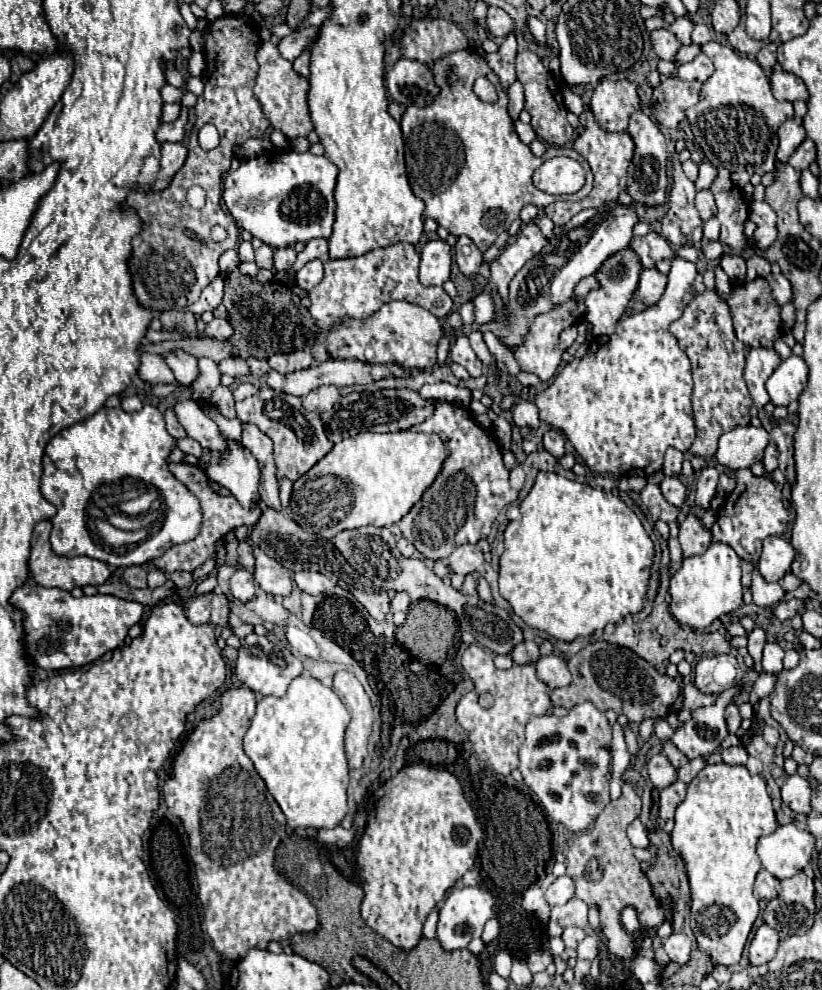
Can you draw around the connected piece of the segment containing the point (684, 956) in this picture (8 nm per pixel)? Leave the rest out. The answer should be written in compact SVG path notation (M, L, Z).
M672 933L668 939L664 939L664 949L668 957L680 965L690 959L690 947L690 939L684 933Z

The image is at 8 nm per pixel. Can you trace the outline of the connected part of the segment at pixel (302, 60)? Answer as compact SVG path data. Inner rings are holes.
M302 53L294 63L292 63L292 67L294 67L294 71L296 73L300 73L302 77L308 77L308 73L310 73L310 69L308 69L308 65L310 65L310 53Z

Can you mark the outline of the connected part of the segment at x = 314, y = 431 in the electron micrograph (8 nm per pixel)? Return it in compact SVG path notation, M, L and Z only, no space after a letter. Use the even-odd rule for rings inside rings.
M264 385L252 397L236 403L236 411L242 421L254 423L262 433L266 433L274 441L278 479L288 477L290 481L296 481L300 475L304 475L312 465L316 465L332 449L332 443L328 441L324 433L320 415L306 411L302 407L300 397L296 395L286 395L284 391L274 391ZM284 417L292 417L292 427L288 425L290 421Z

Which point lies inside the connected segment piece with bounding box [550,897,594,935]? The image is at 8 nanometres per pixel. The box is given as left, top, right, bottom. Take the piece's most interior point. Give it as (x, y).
(575, 912)

